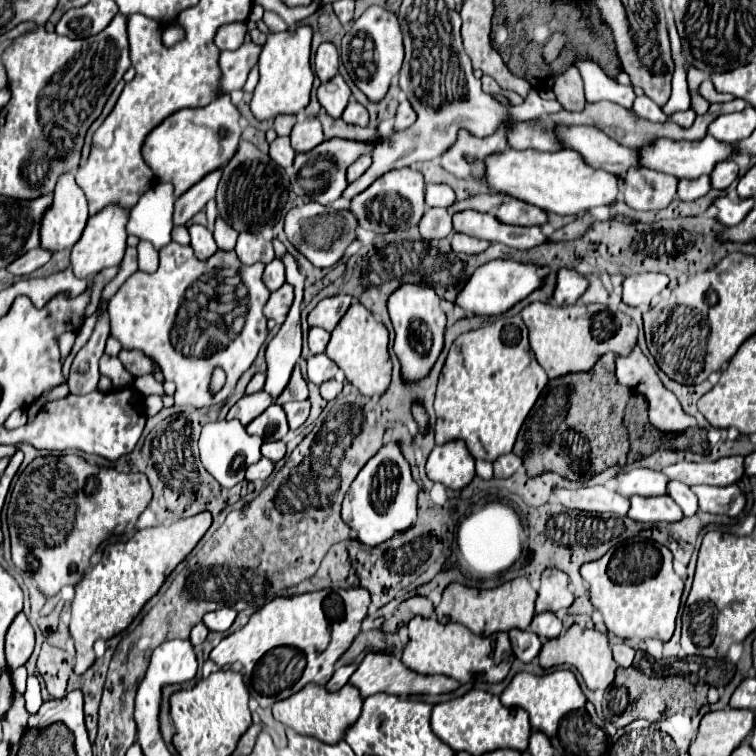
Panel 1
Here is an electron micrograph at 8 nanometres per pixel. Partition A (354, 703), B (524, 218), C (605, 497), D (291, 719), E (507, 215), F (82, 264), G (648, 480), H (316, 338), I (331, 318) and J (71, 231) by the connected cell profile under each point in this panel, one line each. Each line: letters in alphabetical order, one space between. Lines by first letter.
A D
B E
C
F
G
H
I
J

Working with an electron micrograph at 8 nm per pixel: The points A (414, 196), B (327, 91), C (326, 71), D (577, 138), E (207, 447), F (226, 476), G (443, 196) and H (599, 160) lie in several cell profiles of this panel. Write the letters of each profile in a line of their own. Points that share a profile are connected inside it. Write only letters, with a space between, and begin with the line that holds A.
A
B
C
D H
E F
G

